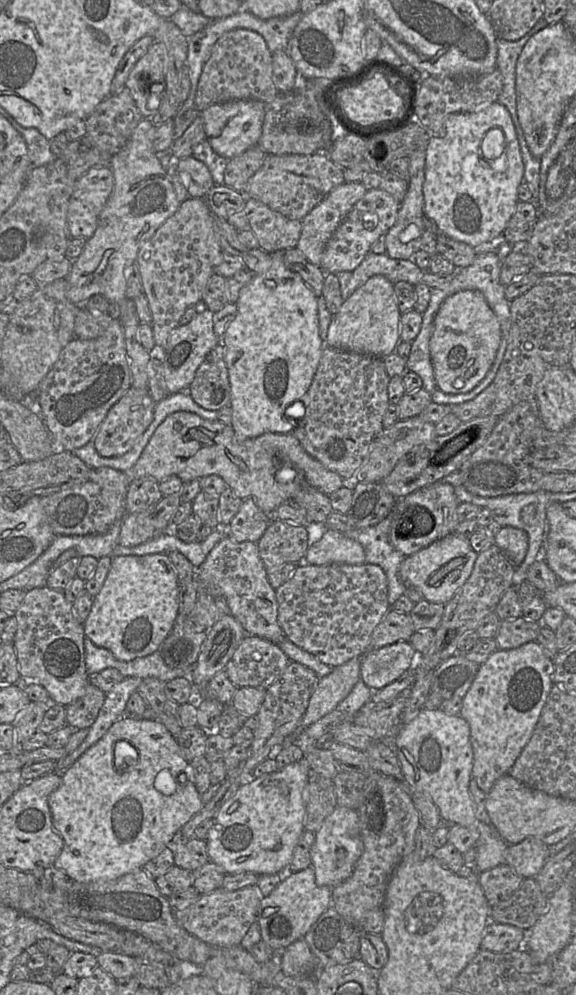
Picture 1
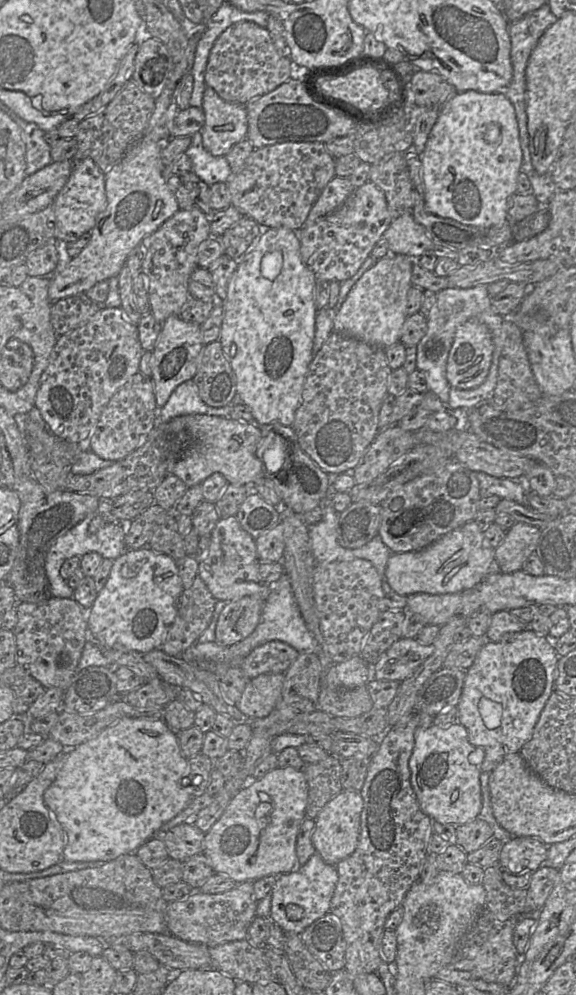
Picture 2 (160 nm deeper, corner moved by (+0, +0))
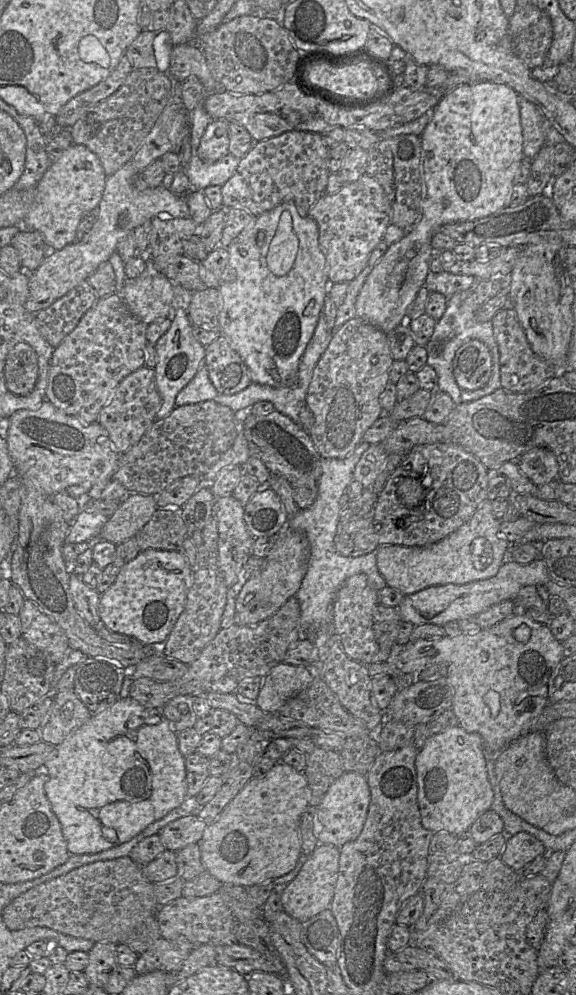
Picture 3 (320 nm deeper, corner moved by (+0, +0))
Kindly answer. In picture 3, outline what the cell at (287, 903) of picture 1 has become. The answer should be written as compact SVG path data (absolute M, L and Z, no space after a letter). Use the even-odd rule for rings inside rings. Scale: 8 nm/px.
M319 844L309 855L297 876L287 884L281 894L283 909L301 923L326 909L330 909L338 880L340 848Z

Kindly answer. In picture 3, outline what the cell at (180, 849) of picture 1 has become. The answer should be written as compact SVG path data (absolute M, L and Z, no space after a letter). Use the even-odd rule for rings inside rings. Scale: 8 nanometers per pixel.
M191 814L168 823L159 834L165 848L176 852L191 843L198 843L207 825L197 814Z

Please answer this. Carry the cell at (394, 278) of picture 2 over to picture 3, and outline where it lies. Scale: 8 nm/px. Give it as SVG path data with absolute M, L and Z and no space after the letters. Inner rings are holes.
M478 81L456 87L433 108L433 117L421 135L423 180L426 185L421 218L401 240L388 247L372 268L355 300L356 317L386 334L407 321L407 312L430 272L432 237L444 225L485 218L509 206L516 176L524 159L519 101L517 92L506 84Z

